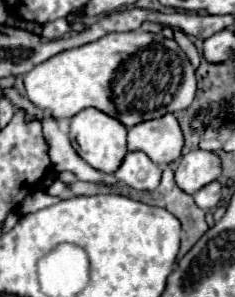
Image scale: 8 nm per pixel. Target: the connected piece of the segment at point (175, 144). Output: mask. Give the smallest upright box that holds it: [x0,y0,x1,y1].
[127,114,183,164]

